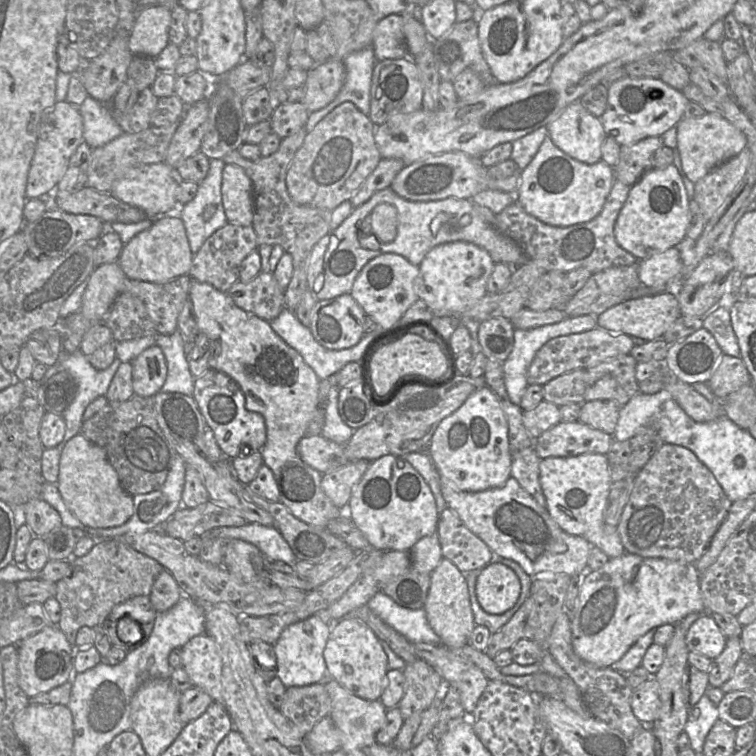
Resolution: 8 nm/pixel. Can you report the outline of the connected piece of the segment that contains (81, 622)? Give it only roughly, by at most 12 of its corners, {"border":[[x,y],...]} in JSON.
{"border":[[118,539],[96,540],[56,582],[73,646],[117,604],[149,596],[164,569]]}

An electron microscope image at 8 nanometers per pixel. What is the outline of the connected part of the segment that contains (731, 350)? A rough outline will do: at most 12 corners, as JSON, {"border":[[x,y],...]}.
{"border":[[720,306],[703,319],[724,355],[741,357],[730,311]]}

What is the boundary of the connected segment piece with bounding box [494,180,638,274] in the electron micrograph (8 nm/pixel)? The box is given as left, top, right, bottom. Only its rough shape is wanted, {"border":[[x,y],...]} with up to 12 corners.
{"border":[[615,180],[589,222],[552,226],[515,200],[494,227],[545,272],[594,274],[638,260],[614,226],[630,188]]}

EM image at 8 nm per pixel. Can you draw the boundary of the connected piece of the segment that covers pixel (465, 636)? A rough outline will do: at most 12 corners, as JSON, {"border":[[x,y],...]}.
{"border":[[443,557],[423,609],[442,645],[470,644],[465,574]]}

